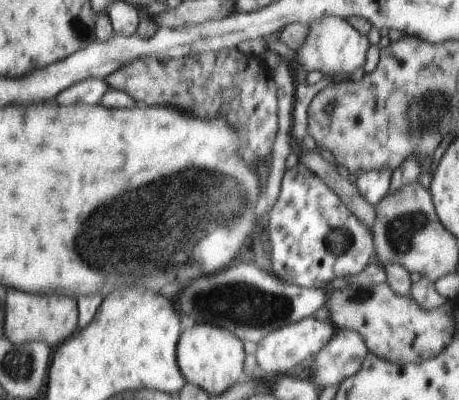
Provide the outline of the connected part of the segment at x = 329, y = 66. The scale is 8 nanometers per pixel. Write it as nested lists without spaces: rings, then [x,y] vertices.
[[[330,16],[312,22],[309,26],[310,32],[304,40],[303,45],[296,50],[294,59],[288,62],[294,77],[300,66],[305,68],[307,73],[318,70],[325,76],[338,74],[338,72],[350,74],[350,72],[354,72],[354,70],[358,70],[358,68],[364,66],[364,60],[366,60],[366,52],[370,48],[370,42],[347,19]]]

